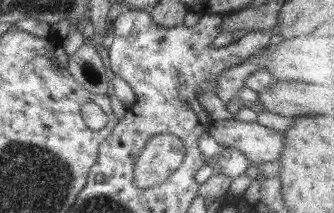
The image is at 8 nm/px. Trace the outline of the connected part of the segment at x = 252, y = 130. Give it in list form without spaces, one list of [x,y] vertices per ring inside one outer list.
[[[224,119],[212,121],[207,132],[222,147],[231,146],[245,156],[249,163],[271,163],[277,161],[281,156],[283,144],[282,133],[277,133],[265,126],[260,121],[251,121],[250,123],[235,119]]]

